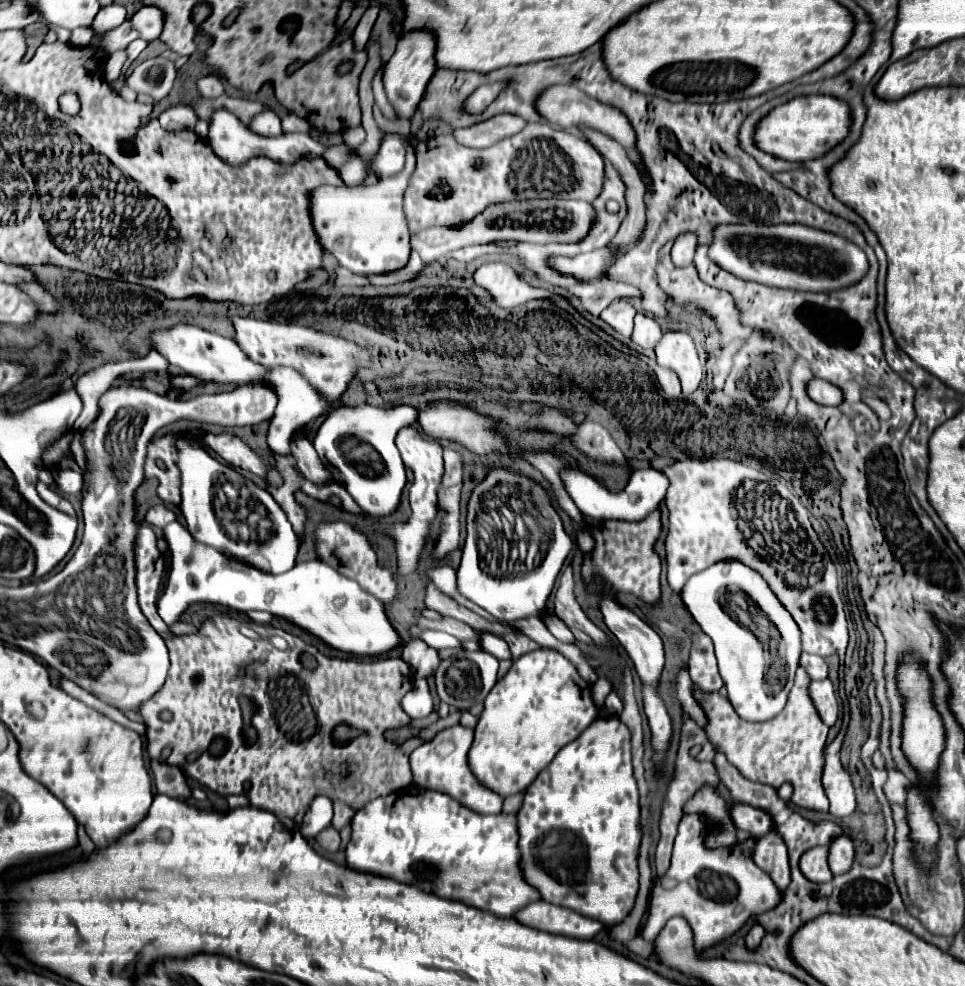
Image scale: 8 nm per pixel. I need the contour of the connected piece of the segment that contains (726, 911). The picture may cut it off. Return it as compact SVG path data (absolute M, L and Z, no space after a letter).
M698 814L684 815L678 825L678 833L672 851L672 865L662 877L654 877L650 891L650 909L644 927L638 937L654 941L658 931L670 917L684 917L692 931L696 949L706 949L732 933L736 933L750 917L756 917L780 901L780 891L772 879L754 865L752 859L742 857L736 849L706 851L704 847L704 817Z

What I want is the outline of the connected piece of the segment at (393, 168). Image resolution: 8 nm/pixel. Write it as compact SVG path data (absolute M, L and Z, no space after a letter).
M386 135L370 167L378 177L388 177L404 169L404 143L402 135Z

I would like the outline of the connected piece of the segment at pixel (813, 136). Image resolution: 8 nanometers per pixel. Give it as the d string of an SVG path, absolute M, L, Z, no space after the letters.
M802 95L794 97L784 105L774 107L766 117L762 117L754 131L754 145L764 153L784 159L784 161L808 161L824 155L824 151L832 149L850 127L850 109L840 103L840 99L832 99L830 95Z

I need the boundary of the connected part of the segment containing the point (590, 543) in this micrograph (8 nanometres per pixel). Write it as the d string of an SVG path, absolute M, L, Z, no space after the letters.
M588 529L576 531L576 545L578 545L578 549L580 549L584 555L592 553L592 549L594 549L594 539L592 539L592 535L590 535Z

